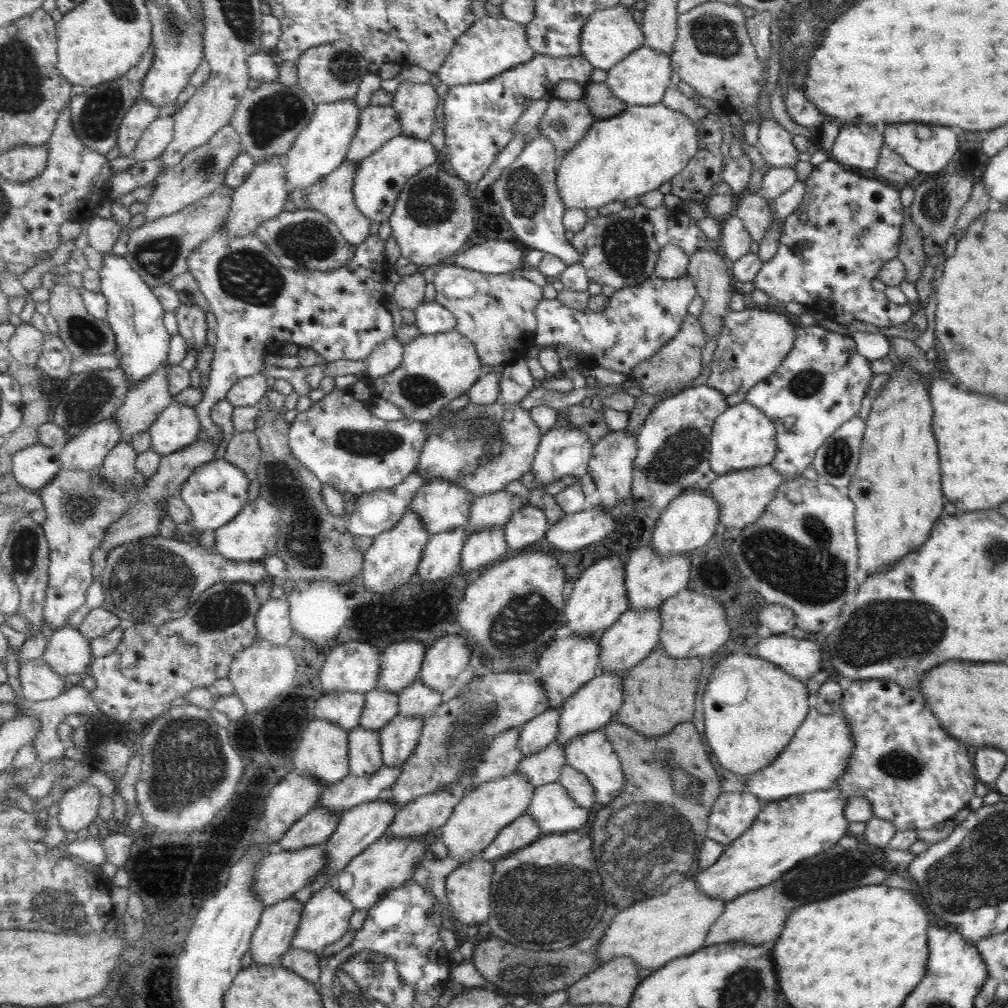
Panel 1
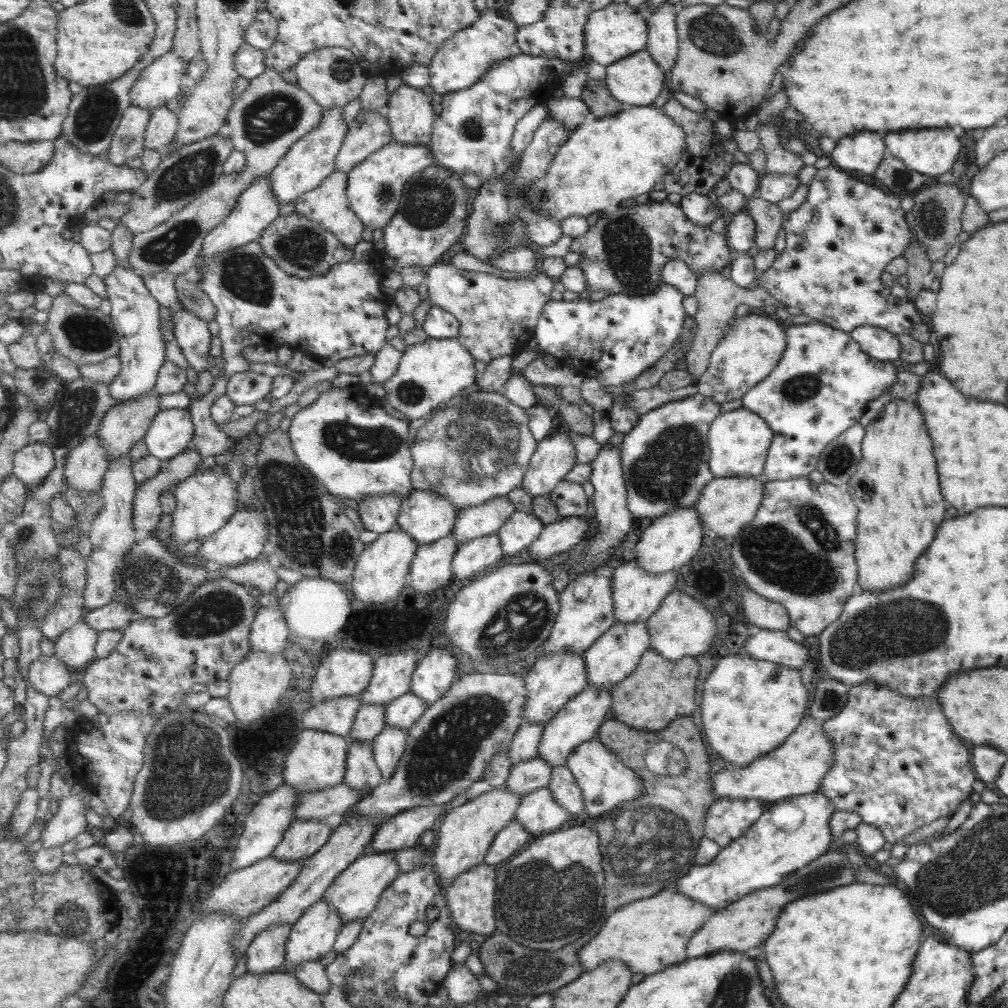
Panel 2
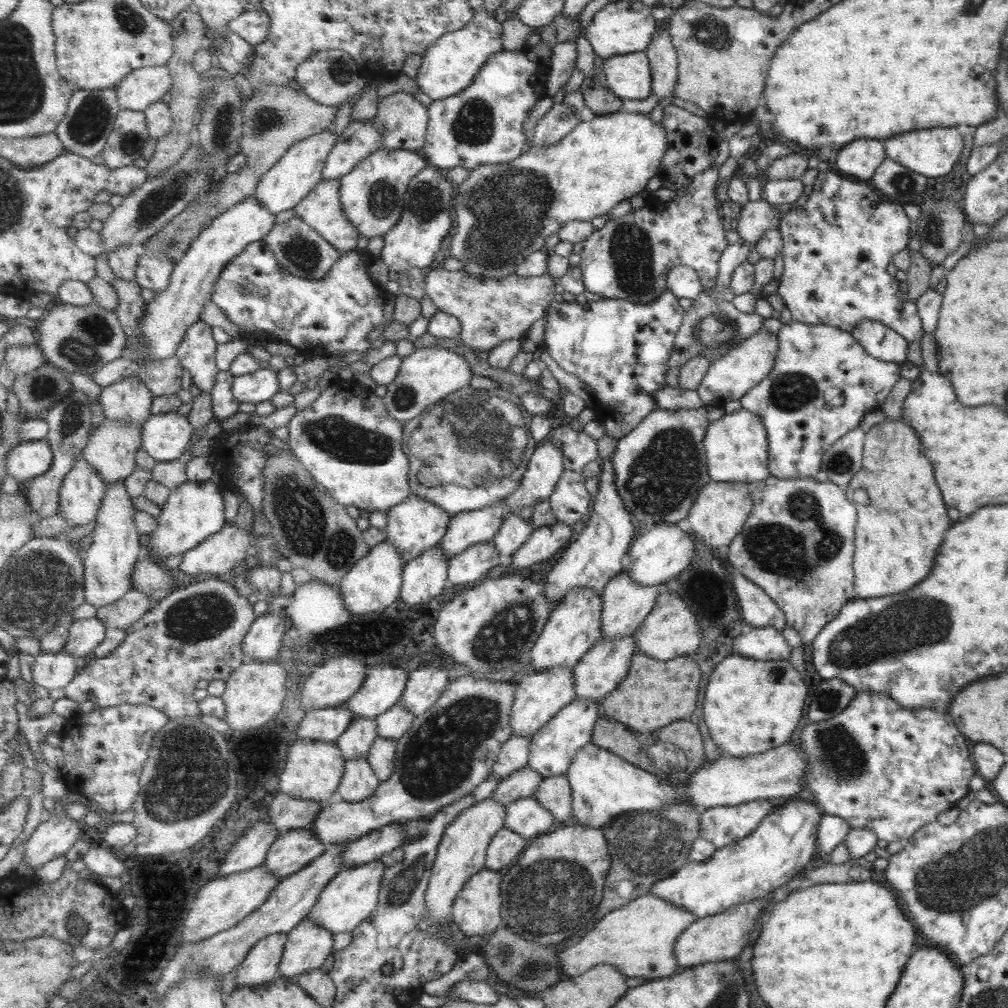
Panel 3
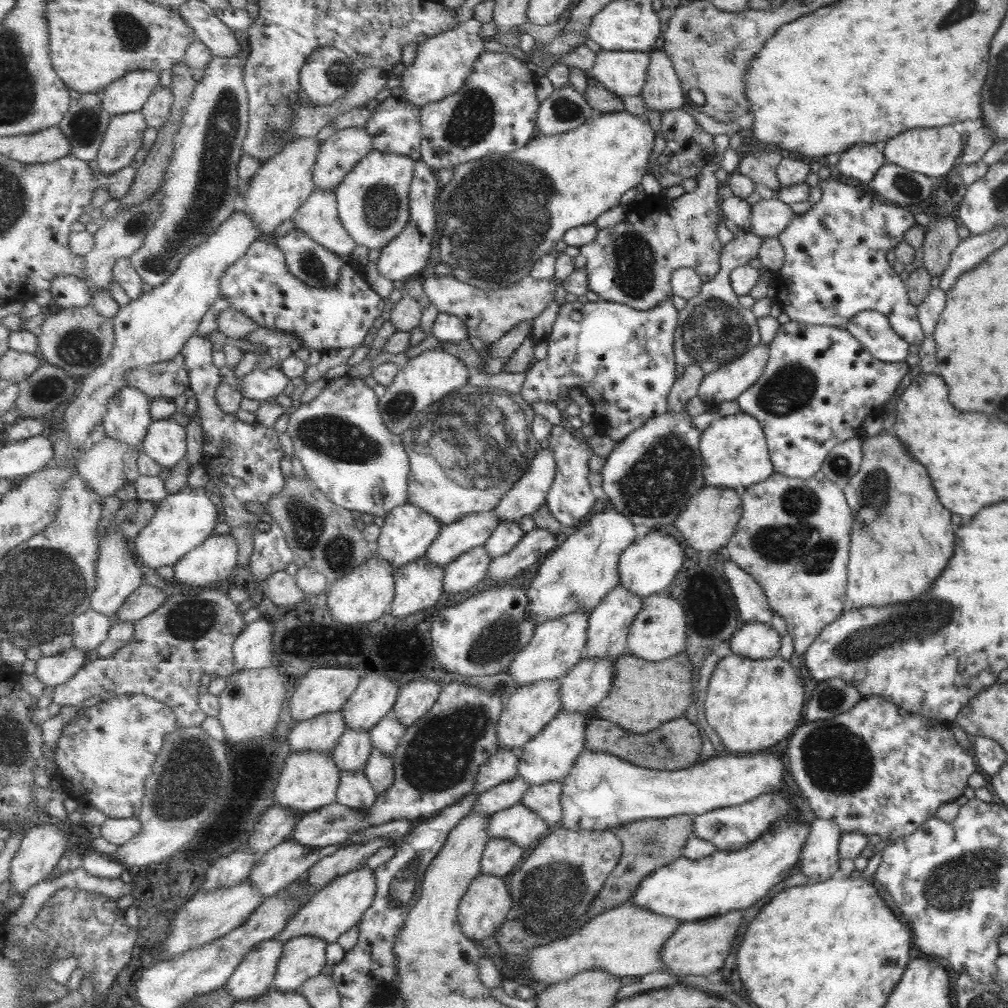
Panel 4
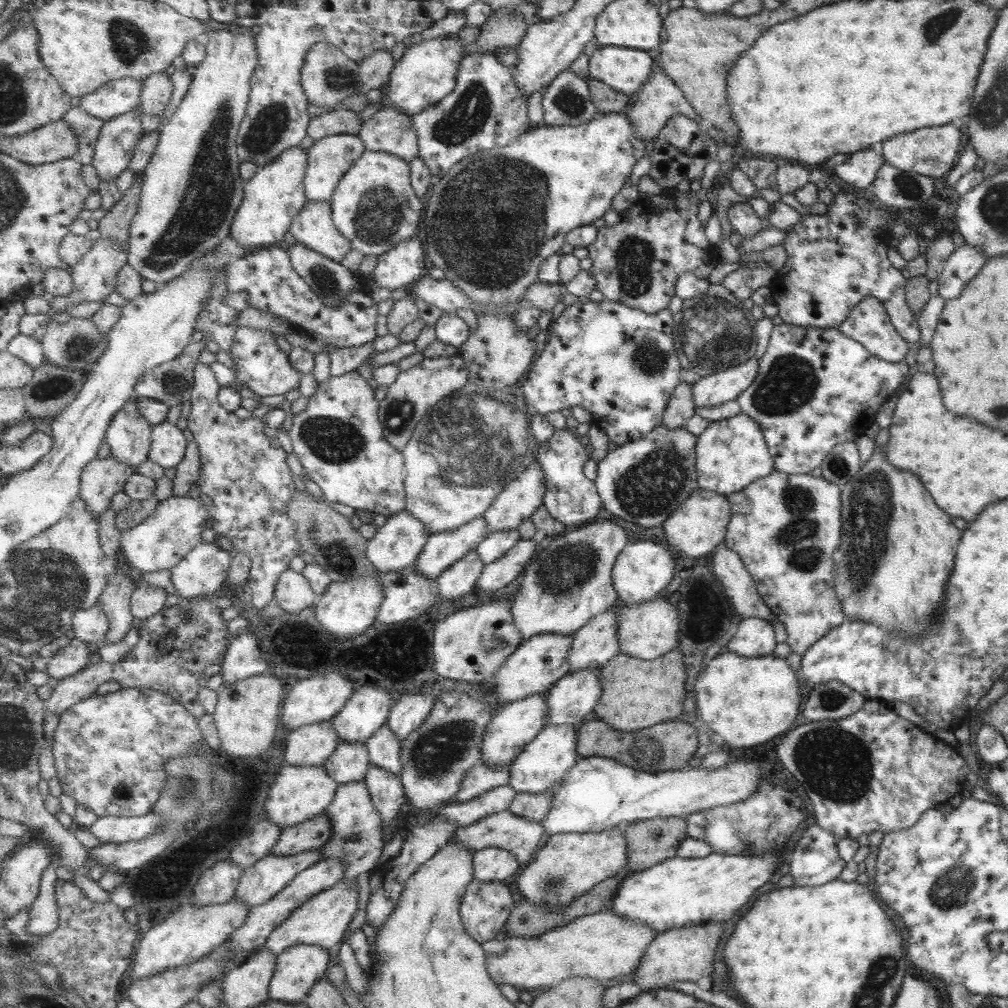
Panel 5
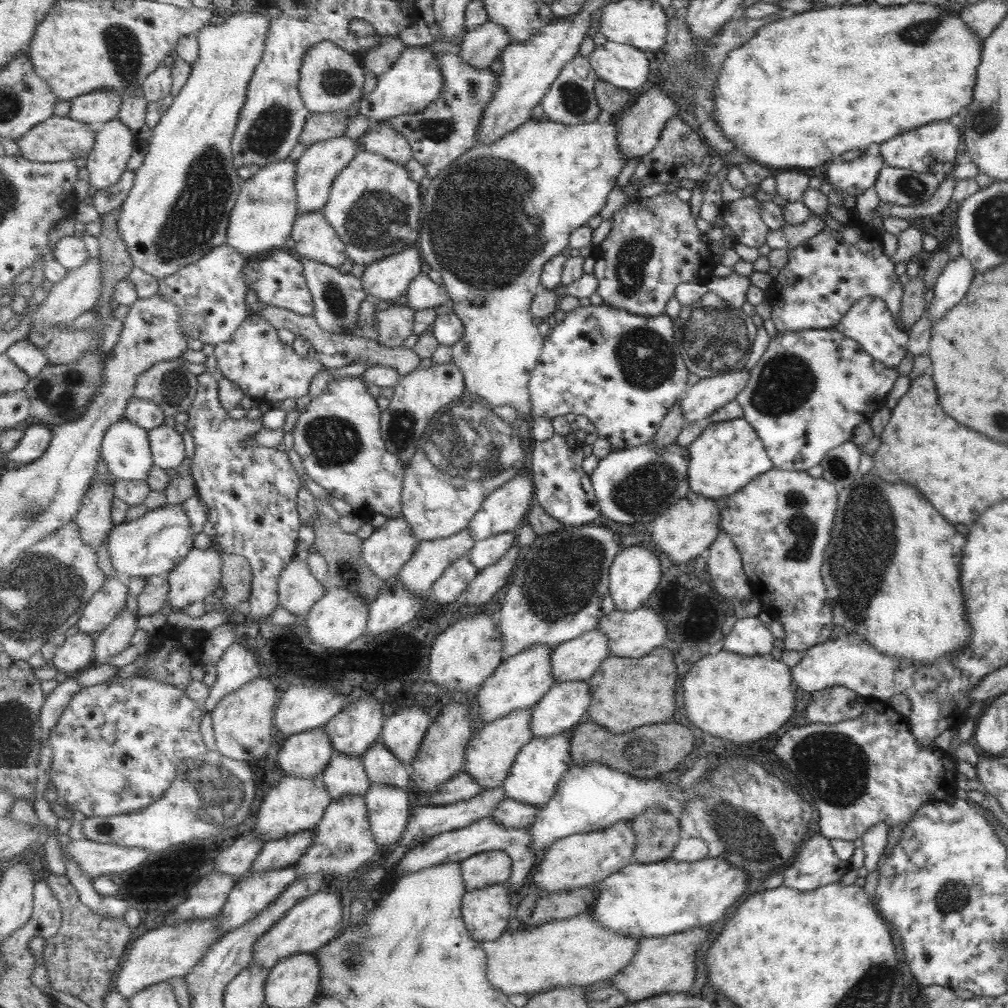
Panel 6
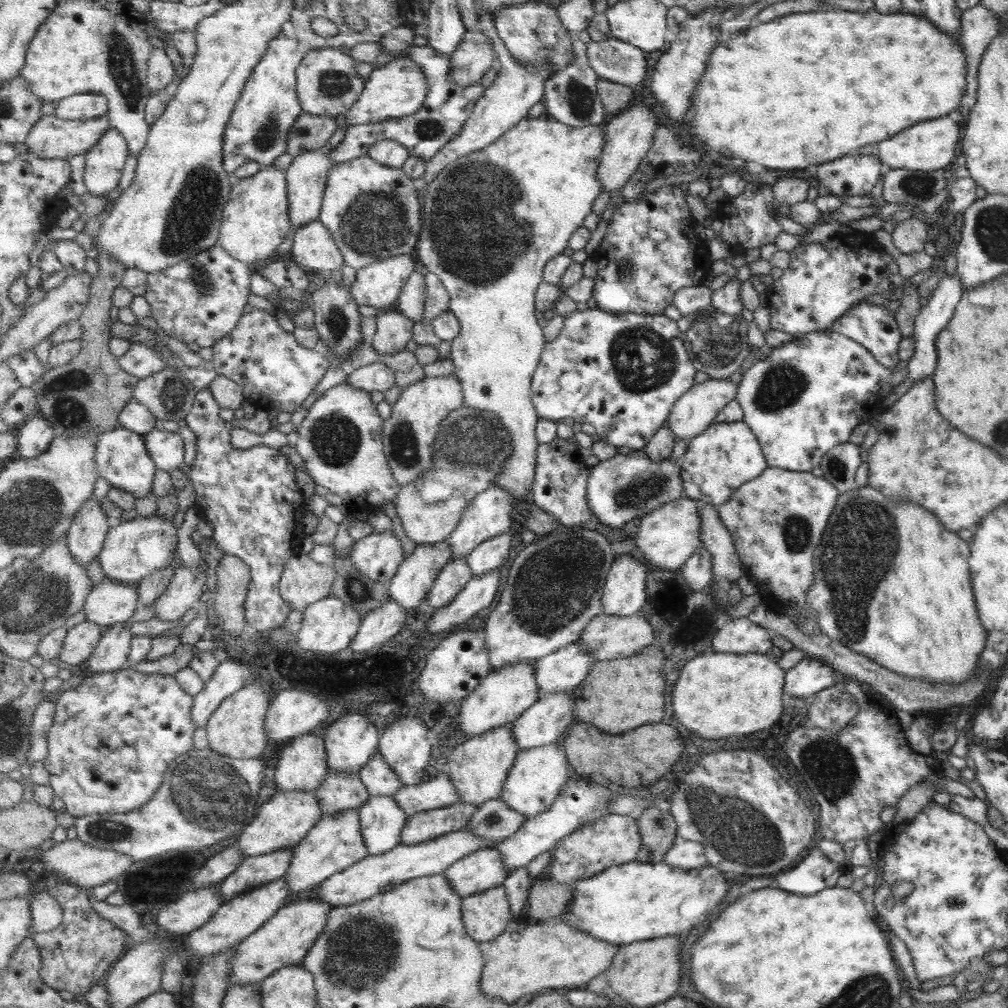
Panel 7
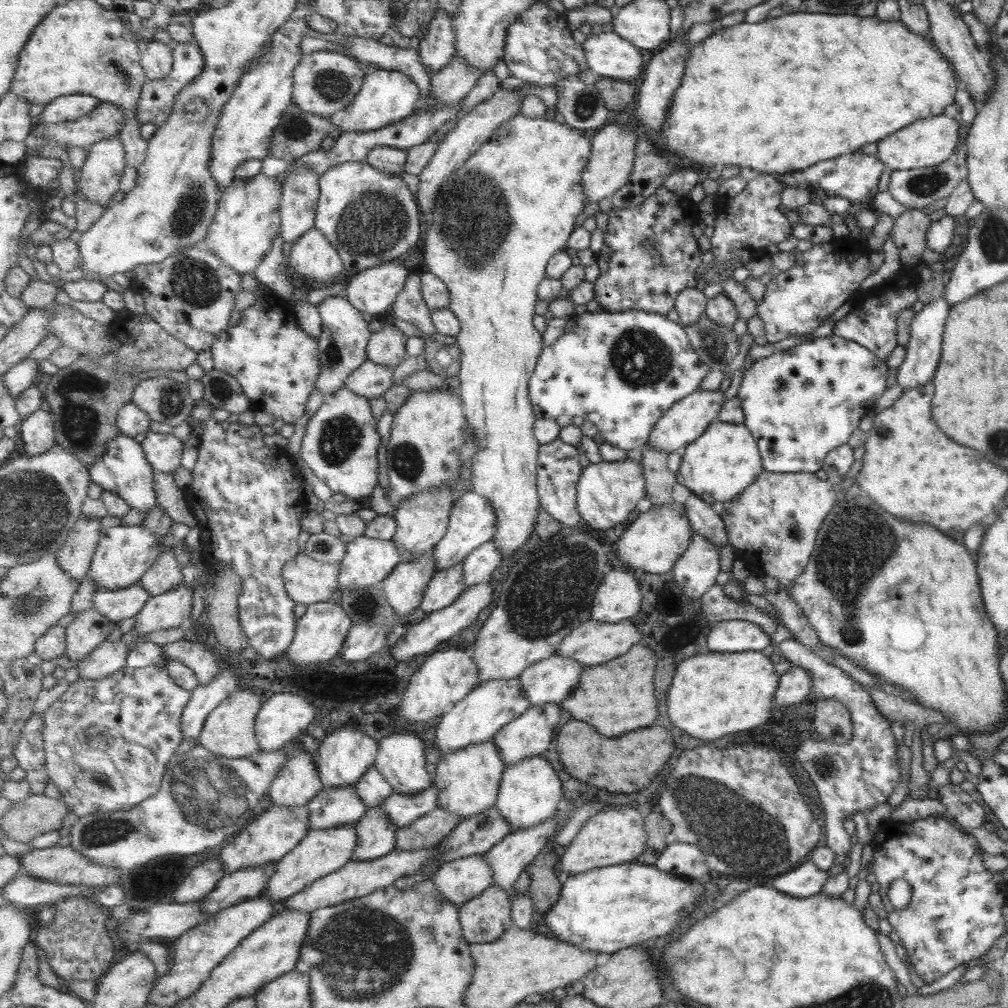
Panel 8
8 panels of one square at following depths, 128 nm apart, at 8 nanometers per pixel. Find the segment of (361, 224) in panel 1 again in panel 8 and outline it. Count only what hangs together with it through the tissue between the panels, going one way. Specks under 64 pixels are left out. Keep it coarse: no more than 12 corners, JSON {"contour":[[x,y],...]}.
{"contour":[[316,226],[291,248],[290,266],[306,283],[335,282],[345,268]]}

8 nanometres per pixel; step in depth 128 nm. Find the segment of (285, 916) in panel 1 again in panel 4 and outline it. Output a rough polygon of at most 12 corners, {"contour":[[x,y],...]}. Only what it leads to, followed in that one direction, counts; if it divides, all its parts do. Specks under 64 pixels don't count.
{"contour":[[265,940],[237,967],[225,988],[235,1002],[274,985],[284,944]]}

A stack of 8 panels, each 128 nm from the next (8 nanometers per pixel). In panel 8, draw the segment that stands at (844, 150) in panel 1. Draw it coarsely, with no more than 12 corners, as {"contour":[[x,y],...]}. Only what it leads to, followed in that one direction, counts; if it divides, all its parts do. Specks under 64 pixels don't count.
{"contour":[[854,152],[801,171],[808,187],[869,208],[886,166]]}

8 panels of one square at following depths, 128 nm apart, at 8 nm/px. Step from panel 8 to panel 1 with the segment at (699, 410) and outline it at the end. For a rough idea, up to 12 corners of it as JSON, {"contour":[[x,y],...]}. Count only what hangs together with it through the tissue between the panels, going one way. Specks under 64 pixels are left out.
{"contour":[[727,311],[705,385],[745,394],[791,350],[778,311]]}

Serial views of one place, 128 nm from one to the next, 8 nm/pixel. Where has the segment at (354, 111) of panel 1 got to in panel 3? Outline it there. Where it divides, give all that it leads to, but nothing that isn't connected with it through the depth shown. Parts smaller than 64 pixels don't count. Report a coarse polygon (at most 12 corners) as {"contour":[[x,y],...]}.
{"contour":[[325,130],[293,144],[253,196],[274,215],[324,179],[337,142]]}

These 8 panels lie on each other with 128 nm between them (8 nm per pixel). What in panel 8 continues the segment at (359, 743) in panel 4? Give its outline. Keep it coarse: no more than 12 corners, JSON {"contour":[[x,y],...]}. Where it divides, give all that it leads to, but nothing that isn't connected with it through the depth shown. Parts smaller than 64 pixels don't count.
{"contour":[[356,786],[323,789],[307,807],[311,830],[357,824]]}

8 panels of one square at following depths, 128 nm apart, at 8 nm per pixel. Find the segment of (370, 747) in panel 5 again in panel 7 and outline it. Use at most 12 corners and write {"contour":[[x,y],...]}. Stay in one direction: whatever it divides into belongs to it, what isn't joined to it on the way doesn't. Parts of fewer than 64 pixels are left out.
{"contour":[[380,752],[359,773],[370,796],[394,796],[404,786]]}

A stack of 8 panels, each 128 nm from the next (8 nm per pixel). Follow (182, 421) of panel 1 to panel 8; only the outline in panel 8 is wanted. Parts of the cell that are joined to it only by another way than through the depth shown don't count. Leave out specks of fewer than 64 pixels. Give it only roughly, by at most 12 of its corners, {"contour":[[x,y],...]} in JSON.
{"contour":[[148,432],[140,441],[153,470],[182,468],[183,442]]}

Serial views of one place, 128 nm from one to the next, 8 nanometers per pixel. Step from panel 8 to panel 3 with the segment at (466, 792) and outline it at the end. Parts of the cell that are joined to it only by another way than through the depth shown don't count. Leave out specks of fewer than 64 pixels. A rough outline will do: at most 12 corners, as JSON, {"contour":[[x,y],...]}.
{"contour":[[574,667],[525,675],[512,731],[532,738],[576,699]]}

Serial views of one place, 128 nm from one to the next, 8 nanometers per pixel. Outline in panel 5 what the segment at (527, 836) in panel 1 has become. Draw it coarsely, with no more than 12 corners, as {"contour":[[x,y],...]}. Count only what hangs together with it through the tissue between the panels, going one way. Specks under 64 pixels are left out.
{"contour":[[504,848],[474,853],[473,876],[485,882],[515,876],[518,858]]}

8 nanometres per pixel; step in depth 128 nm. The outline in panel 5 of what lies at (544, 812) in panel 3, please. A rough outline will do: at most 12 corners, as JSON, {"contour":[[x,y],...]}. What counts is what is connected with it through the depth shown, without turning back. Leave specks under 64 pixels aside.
{"contour":[[511,810],[458,827],[473,852],[504,848],[530,863],[547,832]]}

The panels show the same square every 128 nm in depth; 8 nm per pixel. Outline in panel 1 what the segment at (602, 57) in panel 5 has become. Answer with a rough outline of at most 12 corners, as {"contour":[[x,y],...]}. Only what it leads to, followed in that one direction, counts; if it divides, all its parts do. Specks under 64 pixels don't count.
{"contour":[[639,48],[607,71],[628,105],[663,102],[672,58]]}

